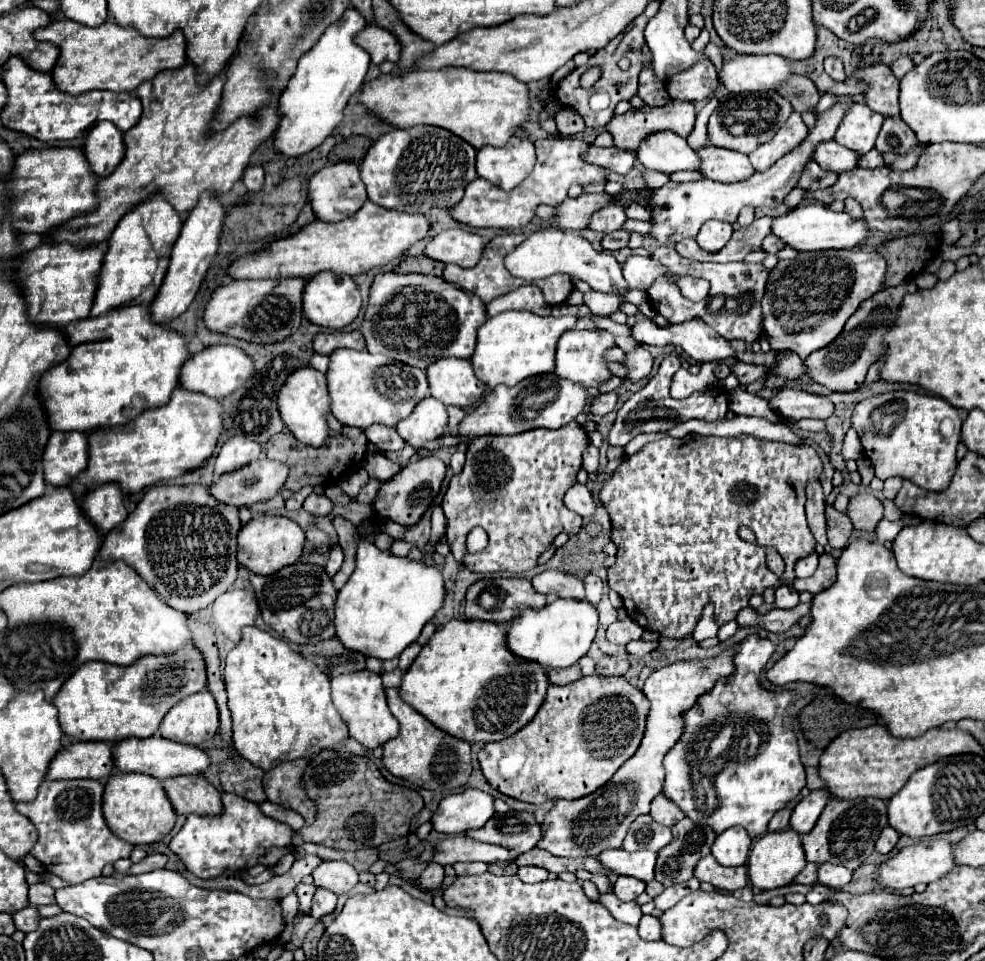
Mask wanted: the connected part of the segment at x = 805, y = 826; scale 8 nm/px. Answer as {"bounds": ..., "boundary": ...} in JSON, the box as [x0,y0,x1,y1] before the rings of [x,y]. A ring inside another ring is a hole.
{"bounds":[789,788,831,834],"boundary":[[[825,788],[813,790],[807,798],[803,798],[795,806],[795,810],[791,814],[791,820],[789,820],[789,828],[799,832],[799,834],[807,834],[815,826],[819,814],[823,812],[823,808],[825,808],[825,804],[829,800],[831,800],[831,796],[829,796],[829,792]]]}

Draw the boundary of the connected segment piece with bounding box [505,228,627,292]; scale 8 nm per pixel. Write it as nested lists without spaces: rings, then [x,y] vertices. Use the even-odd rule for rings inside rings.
[[[543,228],[533,232],[519,248],[513,250],[511,256],[505,258],[507,270],[525,280],[547,278],[551,274],[569,274],[585,280],[593,290],[599,292],[625,292],[627,284],[621,276],[619,262],[609,252],[593,250],[591,243],[571,230],[555,230]]]

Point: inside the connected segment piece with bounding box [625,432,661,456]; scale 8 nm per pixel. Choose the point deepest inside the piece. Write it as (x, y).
(640, 440)

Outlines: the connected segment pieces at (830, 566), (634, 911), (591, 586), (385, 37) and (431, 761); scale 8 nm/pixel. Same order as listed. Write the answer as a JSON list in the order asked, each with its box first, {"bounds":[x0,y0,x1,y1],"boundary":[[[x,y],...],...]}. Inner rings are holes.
[{"bounds":[793,554,835,594],"boundary":[[[821,554],[819,556],[819,566],[817,566],[815,574],[805,578],[805,580],[797,578],[793,582],[793,586],[797,588],[797,592],[807,590],[811,594],[819,594],[821,590],[829,588],[833,582],[835,582],[835,560],[831,556],[827,556],[827,554]]]},{"bounds":[599,892,641,926],"boundary":[[[607,892],[607,894],[601,894],[599,902],[621,922],[627,922],[627,924],[633,924],[637,926],[639,920],[641,920],[641,908],[637,902],[621,902],[613,892]]]},{"bounds":[583,574,603,602],"boundary":[[[589,574],[583,578],[583,584],[585,584],[585,590],[587,590],[587,600],[589,602],[599,602],[601,600],[601,592],[603,592],[603,582],[599,576],[595,574]]]},{"bounds":[355,24,401,66],"boundary":[[[367,24],[355,36],[355,42],[369,52],[371,62],[377,64],[377,66],[381,62],[385,62],[385,60],[391,60],[391,62],[399,60],[401,46],[399,46],[397,38],[389,30],[385,30],[385,28],[379,28],[375,24]]]},{"bounds":[383,688,471,792],"boundary":[[[397,688],[387,690],[387,702],[391,714],[399,720],[401,732],[397,738],[389,740],[383,746],[383,766],[397,778],[409,780],[419,788],[435,790],[435,792],[451,792],[467,784],[471,774],[471,748],[469,742],[449,736],[447,732],[433,726],[425,716],[421,716],[415,708],[405,704],[399,698]]]}]

